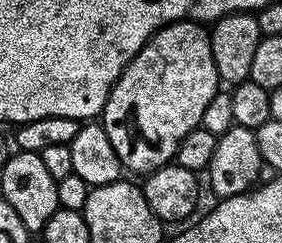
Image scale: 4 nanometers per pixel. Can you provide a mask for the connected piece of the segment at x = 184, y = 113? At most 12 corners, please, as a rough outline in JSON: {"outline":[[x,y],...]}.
{"outline":[[200,22],[156,31],[101,114],[128,174],[172,164],[220,89]]}

